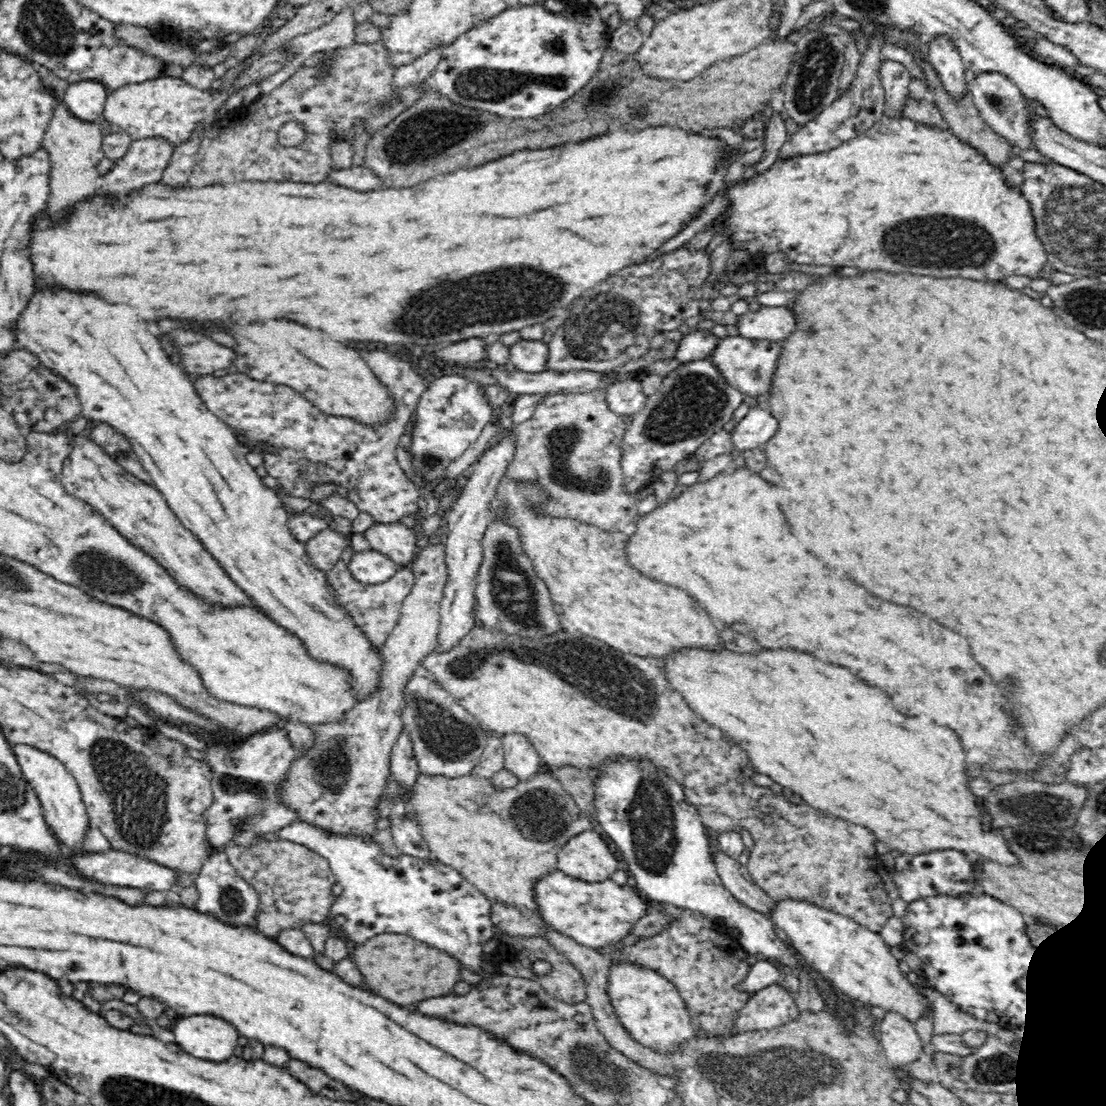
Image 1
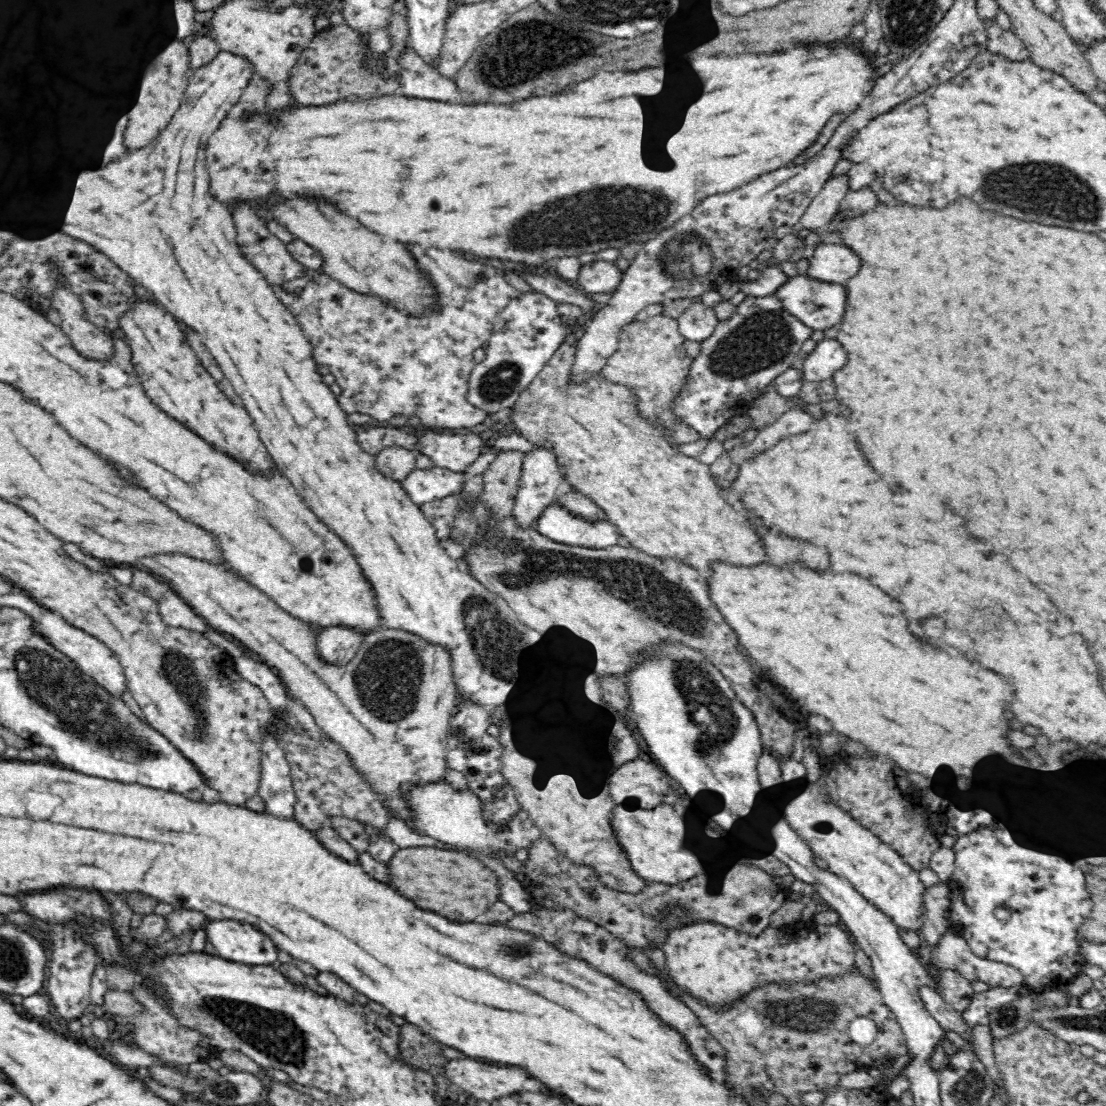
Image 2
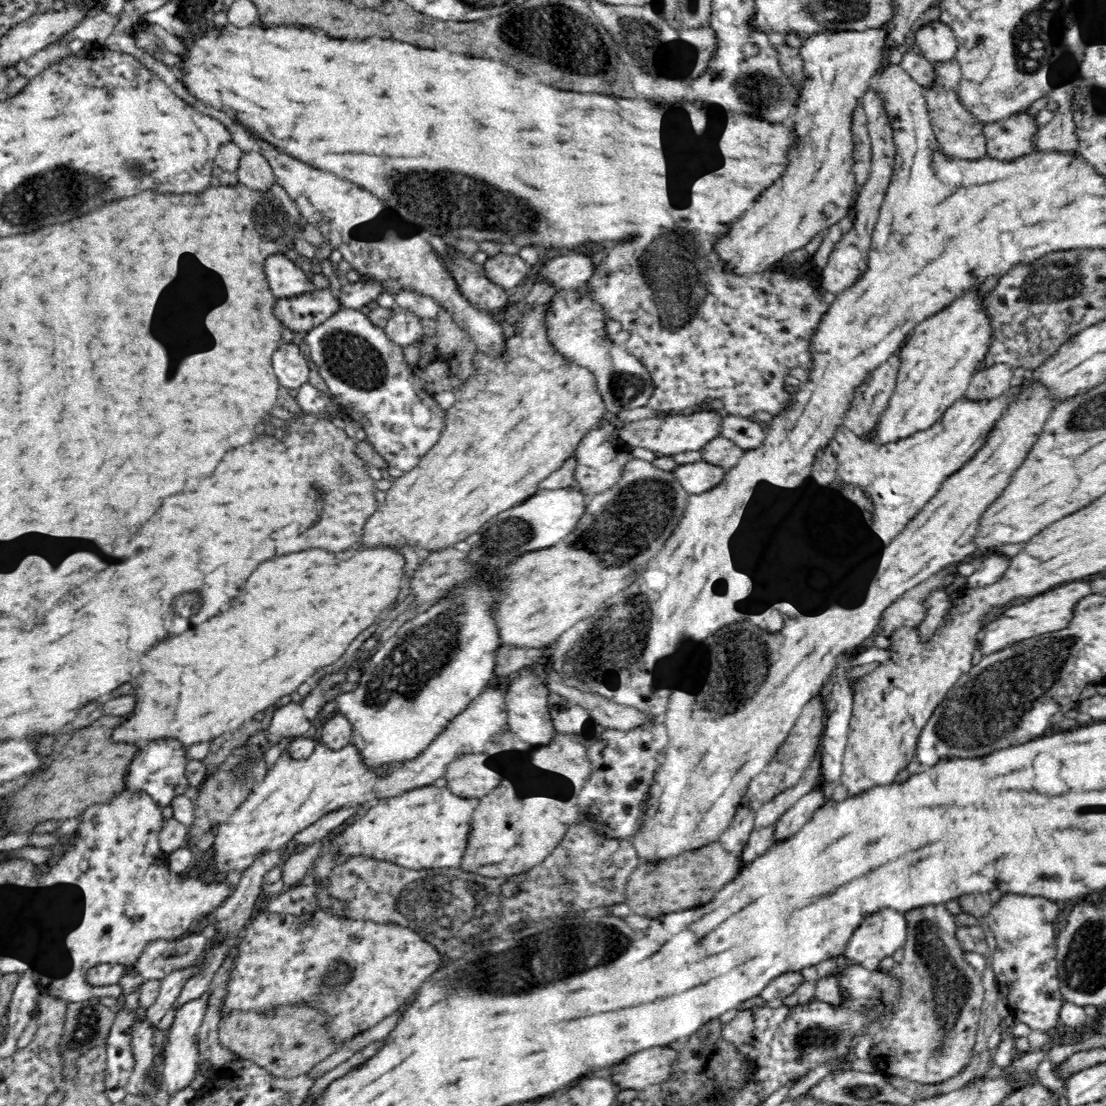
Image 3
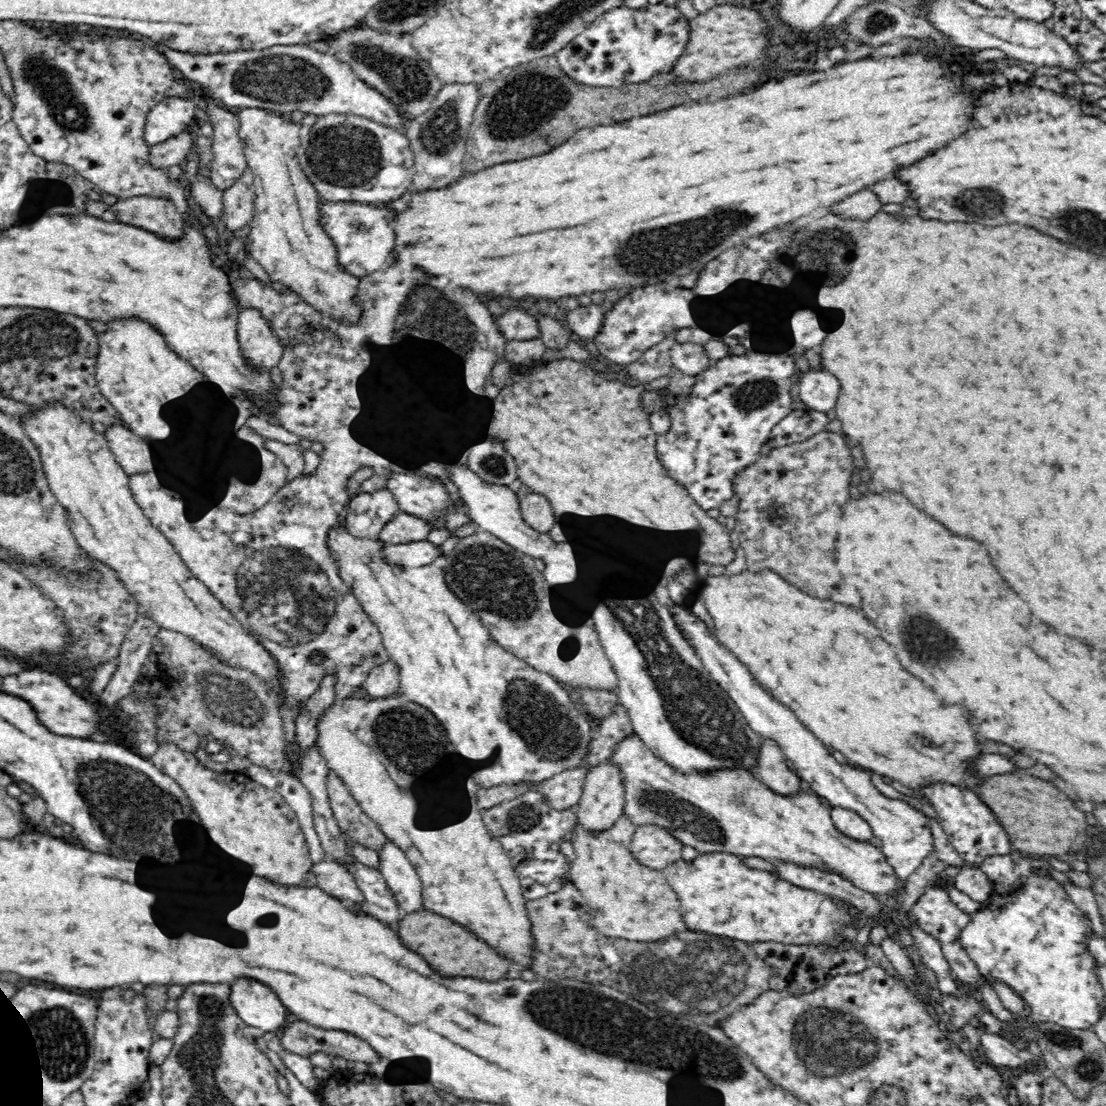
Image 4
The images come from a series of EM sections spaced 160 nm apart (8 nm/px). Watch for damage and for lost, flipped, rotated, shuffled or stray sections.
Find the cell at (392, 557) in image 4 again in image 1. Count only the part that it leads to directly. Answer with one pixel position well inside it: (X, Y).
(369, 568)

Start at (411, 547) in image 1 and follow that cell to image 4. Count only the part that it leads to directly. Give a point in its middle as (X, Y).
(416, 495)

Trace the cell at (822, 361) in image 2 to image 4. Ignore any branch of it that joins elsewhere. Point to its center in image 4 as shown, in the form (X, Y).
(818, 390)

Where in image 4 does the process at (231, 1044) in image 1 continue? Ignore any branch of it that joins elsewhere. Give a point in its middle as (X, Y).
(257, 1007)

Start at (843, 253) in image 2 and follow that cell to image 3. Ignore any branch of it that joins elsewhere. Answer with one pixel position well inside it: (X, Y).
(285, 278)

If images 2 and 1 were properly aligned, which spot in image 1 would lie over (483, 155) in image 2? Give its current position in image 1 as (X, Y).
(396, 235)

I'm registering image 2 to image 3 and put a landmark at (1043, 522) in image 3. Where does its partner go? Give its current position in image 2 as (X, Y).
(44, 511)

